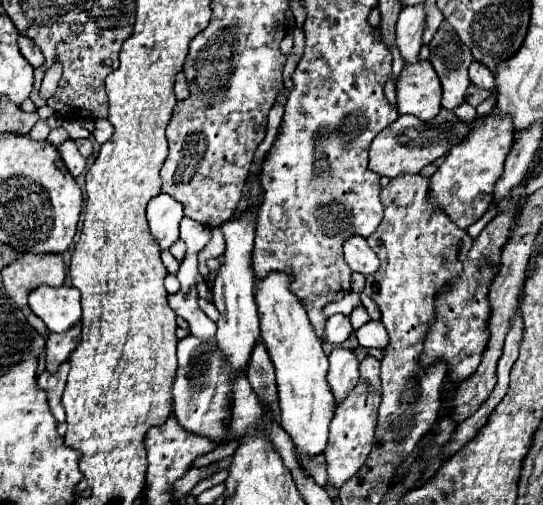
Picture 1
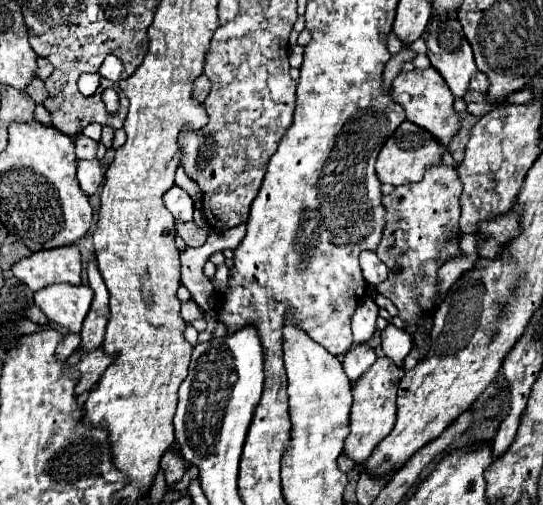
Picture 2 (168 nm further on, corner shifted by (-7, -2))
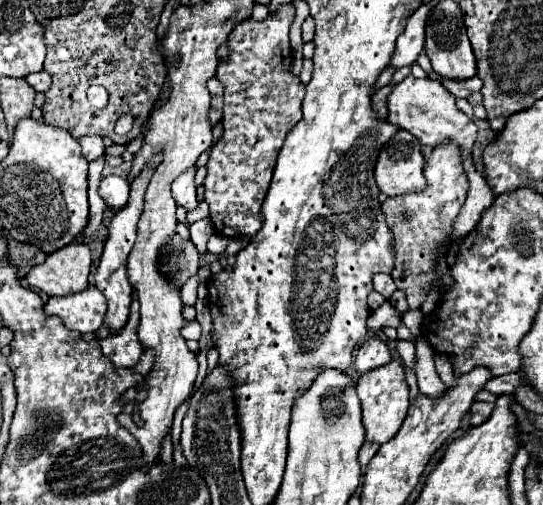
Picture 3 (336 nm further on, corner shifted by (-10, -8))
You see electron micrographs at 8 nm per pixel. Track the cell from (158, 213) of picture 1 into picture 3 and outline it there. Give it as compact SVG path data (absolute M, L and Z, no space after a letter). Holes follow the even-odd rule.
M190 167L190 169L184 171L180 177L176 177L174 183L172 183L174 201L176 201L176 205L184 207L186 211L192 211L192 209L198 205L194 175L196 175L196 167Z

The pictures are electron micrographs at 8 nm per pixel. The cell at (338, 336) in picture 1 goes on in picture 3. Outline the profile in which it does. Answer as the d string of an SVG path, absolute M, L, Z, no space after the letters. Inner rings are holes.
M384 301L378 309L370 311L370 317L368 317L366 325L368 325L370 333L378 333L384 327L398 327L400 325L400 315L388 301Z

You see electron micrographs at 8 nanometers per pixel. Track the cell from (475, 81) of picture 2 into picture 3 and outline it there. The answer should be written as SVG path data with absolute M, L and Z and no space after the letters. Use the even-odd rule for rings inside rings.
M432 71L430 77L442 81L444 87L446 87L454 97L464 97L464 99L468 99L472 93L478 93L478 91L482 89L482 79L480 79L480 77L472 77L472 79L466 79L466 81L448 81L448 79L440 79L440 75L436 75L434 71Z

